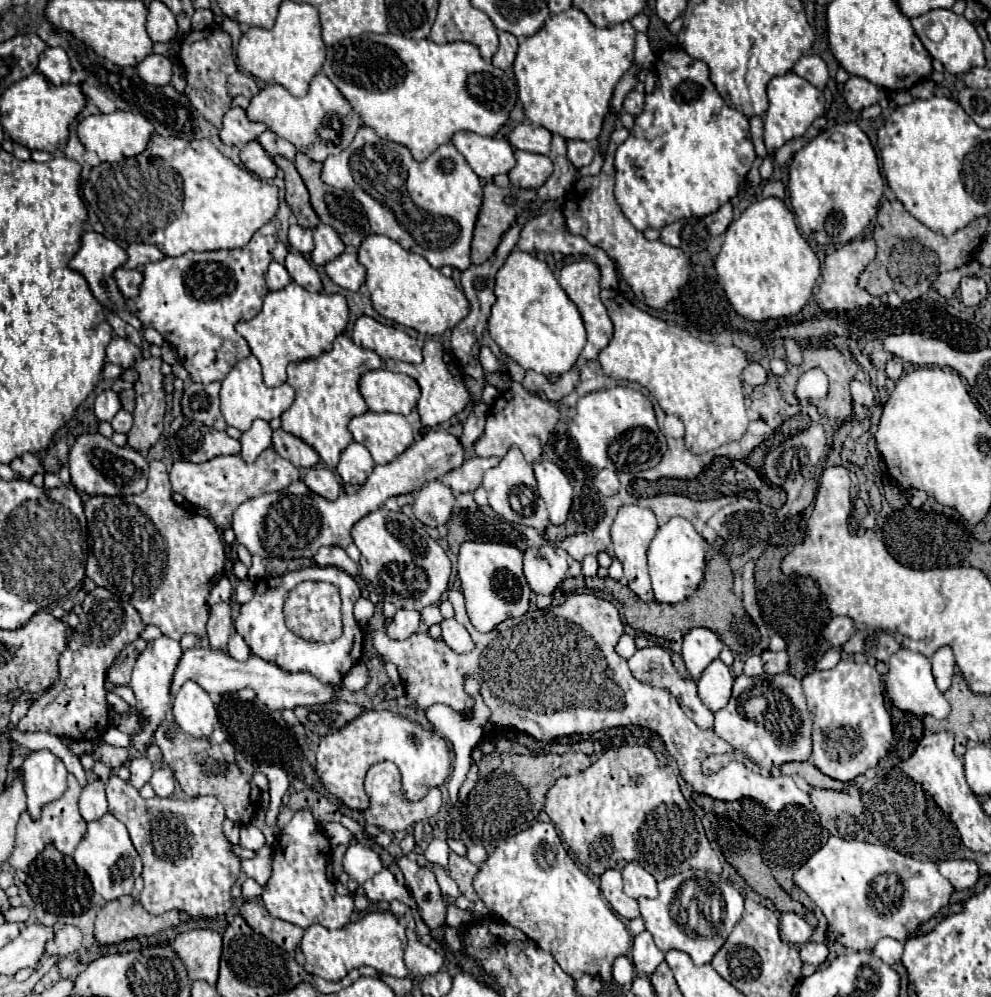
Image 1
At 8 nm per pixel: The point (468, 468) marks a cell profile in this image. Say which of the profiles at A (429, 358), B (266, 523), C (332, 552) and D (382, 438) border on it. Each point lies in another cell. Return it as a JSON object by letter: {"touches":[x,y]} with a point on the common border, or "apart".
{"A":"apart","B":{"touches":[455,467]},"C":"apart","D":"apart"}

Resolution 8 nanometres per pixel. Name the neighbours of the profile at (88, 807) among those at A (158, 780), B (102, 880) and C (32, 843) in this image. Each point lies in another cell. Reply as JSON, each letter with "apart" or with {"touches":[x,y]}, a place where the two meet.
{"A":"apart","B":{"touches":[96,819]},"C":{"touches":[78,806]}}

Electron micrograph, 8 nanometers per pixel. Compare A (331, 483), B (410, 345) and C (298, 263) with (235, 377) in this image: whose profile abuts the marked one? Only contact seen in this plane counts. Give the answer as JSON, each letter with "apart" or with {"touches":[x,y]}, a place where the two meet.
{"A":"apart","B":"apart","C":"apart"}

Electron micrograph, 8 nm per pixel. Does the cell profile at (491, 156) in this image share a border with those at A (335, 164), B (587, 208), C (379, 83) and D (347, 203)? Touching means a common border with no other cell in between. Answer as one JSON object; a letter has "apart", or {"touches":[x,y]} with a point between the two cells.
{"A":{"touches":[467,162]},"B":"apart","C":{"touches":[471,131]},"D":"apart"}

